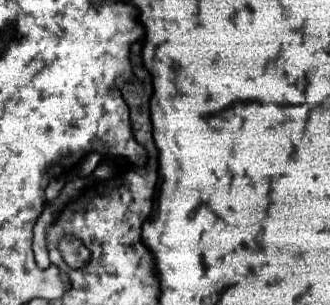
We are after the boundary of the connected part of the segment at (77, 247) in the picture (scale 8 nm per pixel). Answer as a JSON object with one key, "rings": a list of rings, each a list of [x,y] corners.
{"rings":[[[62,237],[58,241],[58,249],[60,249],[66,265],[72,269],[80,269],[80,267],[88,265],[88,261],[90,261],[90,251],[76,237]]]}

